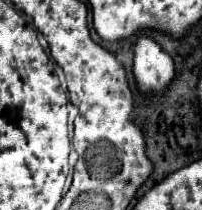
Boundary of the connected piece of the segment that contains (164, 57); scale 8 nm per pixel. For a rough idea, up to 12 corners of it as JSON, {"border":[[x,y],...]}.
{"border":[[147,35],[133,47],[141,91],[173,79],[173,59]]}

